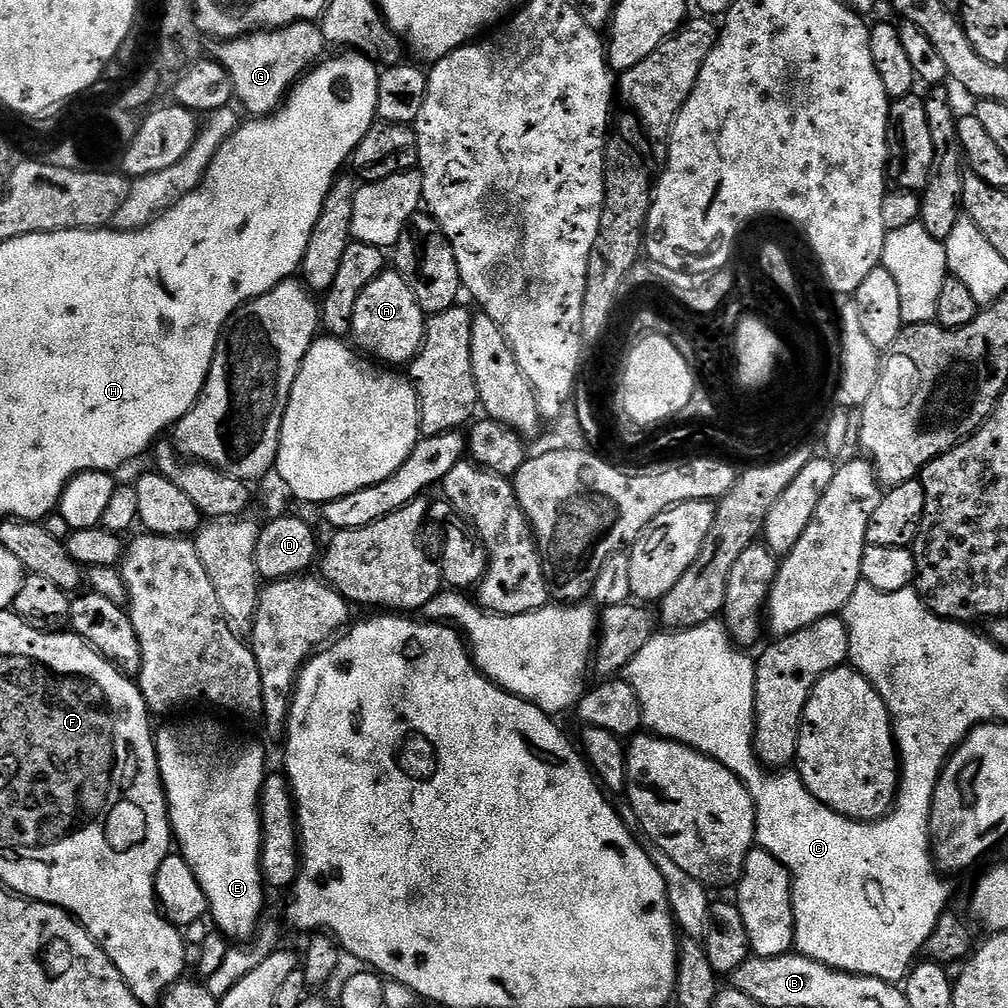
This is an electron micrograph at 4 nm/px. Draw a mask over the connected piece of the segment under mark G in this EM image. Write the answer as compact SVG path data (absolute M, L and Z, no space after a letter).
M313 21L294 23L290 27L277 30L255 32L234 40L213 41L209 55L217 64L223 65L230 74L235 99L250 112L251 117L259 118L273 114L283 104L293 86L316 64L321 63L327 55L326 42L319 25Z

